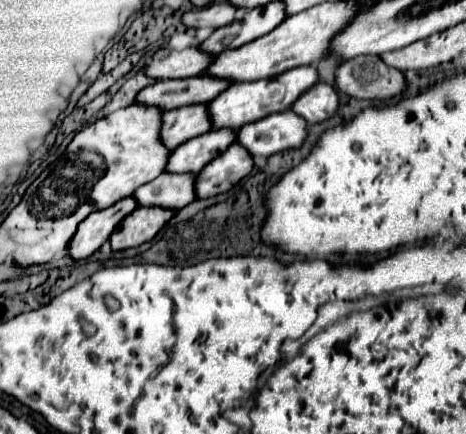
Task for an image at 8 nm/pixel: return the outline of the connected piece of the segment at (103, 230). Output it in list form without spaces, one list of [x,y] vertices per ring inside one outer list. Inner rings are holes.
[[[126,197],[120,199],[118,203],[114,203],[108,209],[102,211],[94,211],[92,215],[88,215],[80,225],[76,235],[70,241],[70,249],[68,255],[72,259],[86,259],[90,257],[94,251],[98,251],[102,247],[102,243],[110,237],[110,233],[114,231],[114,227],[134,209],[138,207],[134,197]]]

